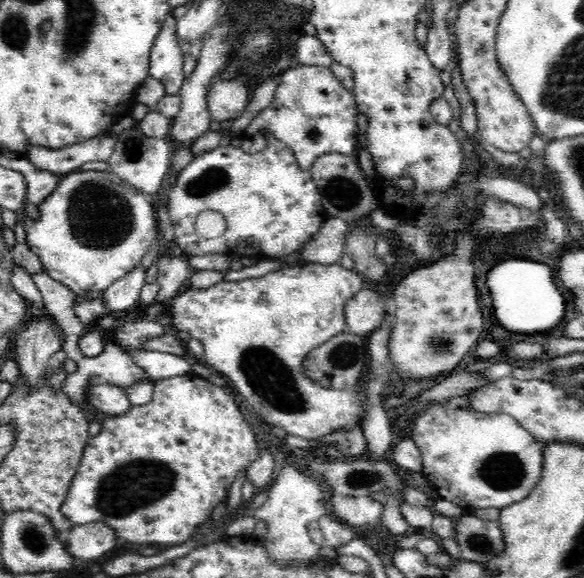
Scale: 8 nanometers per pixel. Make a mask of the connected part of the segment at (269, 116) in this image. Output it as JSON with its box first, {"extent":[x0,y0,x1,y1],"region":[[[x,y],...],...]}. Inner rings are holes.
{"extent":[238,64,360,171],"region":[[[301,64],[281,72],[274,99],[253,117],[244,133],[238,136],[244,151],[258,153],[266,147],[263,133],[269,131],[292,150],[298,167],[309,171],[324,153],[357,153],[360,147],[356,125],[358,114],[353,90],[344,88],[329,67]]]}

